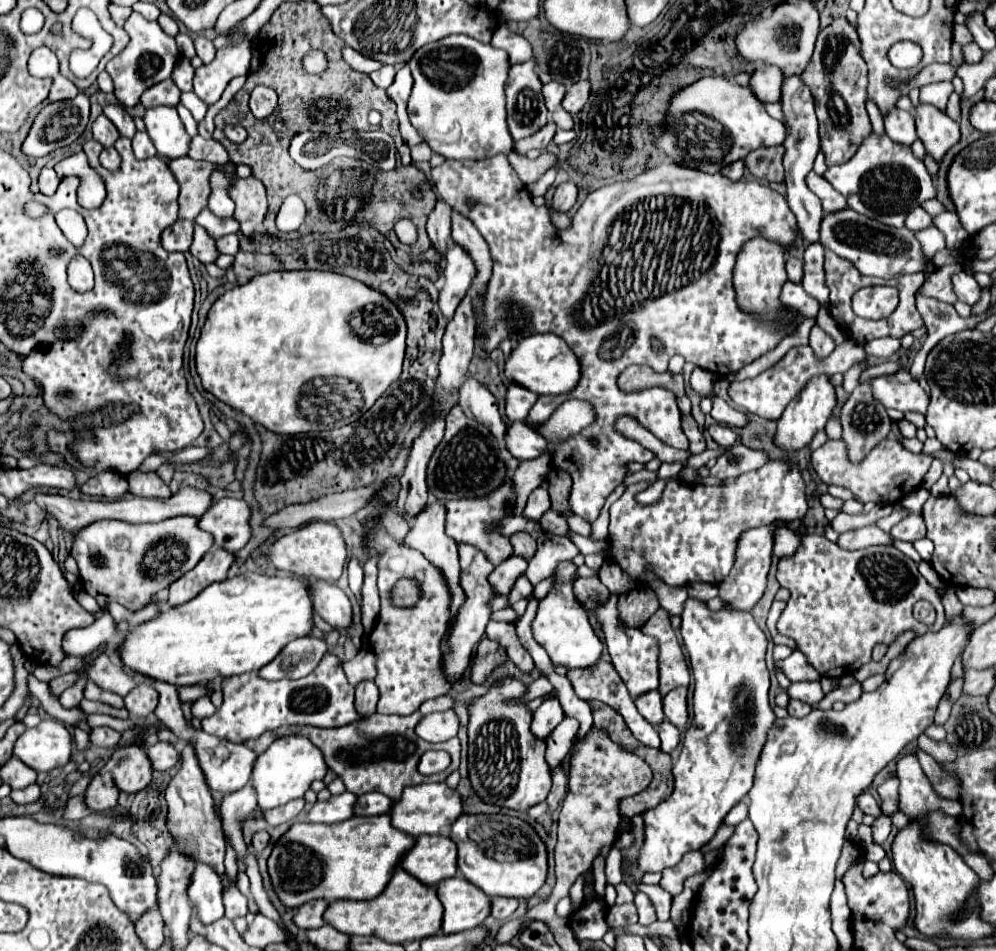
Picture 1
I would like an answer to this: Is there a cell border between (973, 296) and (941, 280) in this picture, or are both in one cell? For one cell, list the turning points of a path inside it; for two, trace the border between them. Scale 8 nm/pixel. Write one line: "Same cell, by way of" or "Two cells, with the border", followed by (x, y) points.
Two cells, with the border (958, 301), (955, 292), (953, 292), (951, 276), (953, 276), (953, 274), (957, 274), (957, 272), (963, 271)

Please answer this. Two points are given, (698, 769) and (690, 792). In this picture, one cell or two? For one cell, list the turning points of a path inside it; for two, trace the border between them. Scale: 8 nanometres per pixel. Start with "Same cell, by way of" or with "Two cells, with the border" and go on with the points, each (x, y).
Same cell, by way of (693, 781)

